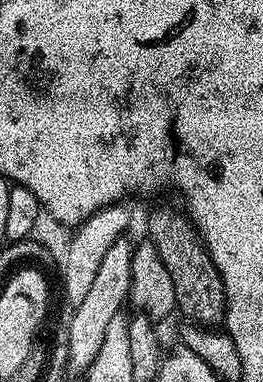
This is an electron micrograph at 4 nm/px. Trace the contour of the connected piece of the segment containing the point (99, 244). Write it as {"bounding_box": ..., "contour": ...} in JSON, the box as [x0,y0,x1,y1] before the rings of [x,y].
{"bounding_box":[31,202,131,310],"contour":[[[123,202],[107,205],[101,211],[91,215],[89,219],[76,225],[73,231],[68,225],[62,225],[59,220],[52,218],[45,210],[39,212],[31,236],[34,241],[36,239],[43,244],[44,248],[51,251],[52,256],[57,258],[57,272],[70,309],[74,310],[81,305],[94,281],[98,267],[101,266],[102,259],[105,258],[106,251],[113,246],[113,242],[126,233],[124,231],[131,220],[131,212],[125,205],[126,203]]]}

